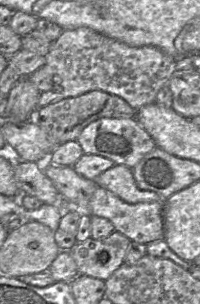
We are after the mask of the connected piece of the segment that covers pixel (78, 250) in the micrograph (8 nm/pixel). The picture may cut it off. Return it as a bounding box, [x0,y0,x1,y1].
[70,231,131,280]

